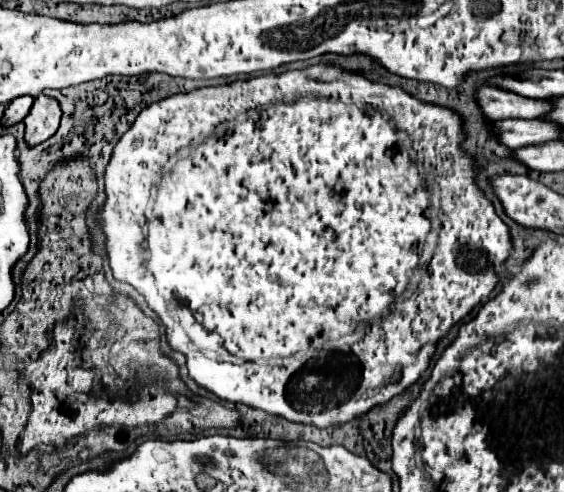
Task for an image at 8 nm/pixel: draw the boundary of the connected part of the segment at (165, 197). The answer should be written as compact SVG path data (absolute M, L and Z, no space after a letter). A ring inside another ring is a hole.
M317 65L317 67L309 67L309 69L311 69L309 73L287 71L287 73L278 76L269 73L263 77L249 79L249 81L235 81L231 85L219 85L219 87L197 89L191 93L179 93L179 95L171 95L163 101L157 101L157 103L145 107L139 113L137 121L131 125L131 129L119 139L119 143L113 149L113 157L111 157L107 171L105 171L107 201L101 211L101 221L103 221L105 235L107 235L107 253L109 253L109 265L113 269L113 277L117 281L125 281L125 283L133 285L141 295L145 295L148 306L158 314L162 323L167 325L167 339L169 339L171 347L185 353L189 375L197 381L199 387L205 387L207 391L215 393L221 399L227 399L233 403L245 403L249 407L263 409L273 415L281 415L289 421L309 423L315 427L329 427L329 425L343 425L343 423L355 419L357 415L367 413L371 407L375 407L379 403L387 403L391 397L399 395L403 389L407 389L409 385L413 385L419 379L419 375L427 369L431 355L435 353L437 341L443 335L447 335L455 323L459 323L463 317L467 317L469 311L495 289L495 285L497 285L495 267L499 267L509 257L511 237L509 237L507 225L495 215L493 205L483 197L483 193L475 185L475 179L473 179L477 173L475 161L470 155L463 153L461 143L465 140L465 135L462 132L461 118L455 111L451 111L447 107L439 107L439 105L431 105L435 109L429 109L429 113L425 113L425 109L417 111L415 103L421 103L421 101L411 97L409 93L405 93L401 87L369 83L369 79L365 79L359 73L347 73L347 71L329 67L329 65ZM368 105L373 107L375 111L373 109L365 111ZM381 111L385 111L393 119L393 123L397 125L399 131L407 131L409 139L413 141L413 149L419 153L417 155L419 161L425 167L431 167L433 181L441 189L441 195L439 195L439 201L441 201L439 241L437 241L431 261L425 265L429 275L425 275L421 279L419 291L415 291L417 288L409 290L407 281L413 275L413 271L417 269L417 259L421 255L421 247L423 247L425 235L427 235L427 225L429 225L429 221L425 217L425 209L429 207L427 183L417 175L415 163L399 147L397 133L391 125L391 119ZM241 115L245 115L247 121L235 123L231 133L225 133L225 135L215 133L223 123L235 121ZM179 145L181 147L195 147L195 149L191 149L187 159L177 161L177 165L169 173L163 173L161 183L159 183L159 195L157 195L157 201L153 207L153 219L149 221L149 231L145 235L143 225L147 223L145 207L147 207L149 191L151 191L151 187L155 187L155 181L159 181L159 169L163 169L167 159L171 155L175 155L177 149L181 149Z

